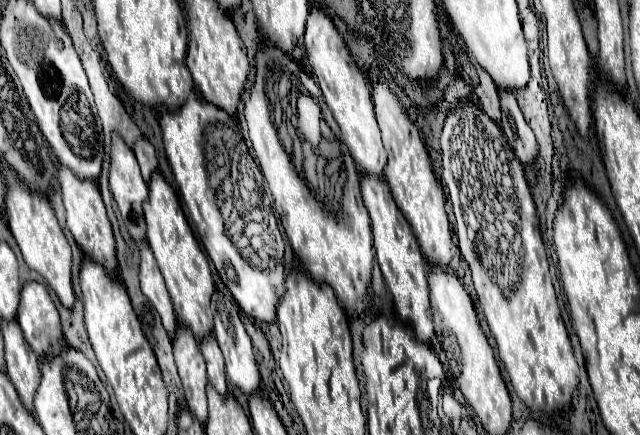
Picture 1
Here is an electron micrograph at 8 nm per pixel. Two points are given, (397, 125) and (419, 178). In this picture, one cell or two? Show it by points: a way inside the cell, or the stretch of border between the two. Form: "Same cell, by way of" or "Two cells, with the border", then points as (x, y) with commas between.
Same cell, by way of (415, 162)

